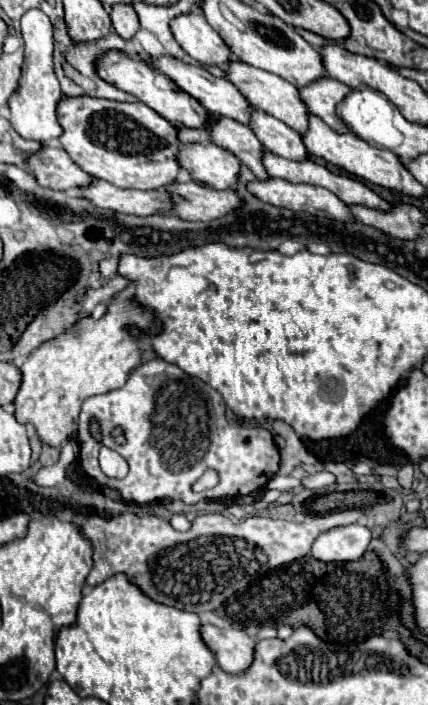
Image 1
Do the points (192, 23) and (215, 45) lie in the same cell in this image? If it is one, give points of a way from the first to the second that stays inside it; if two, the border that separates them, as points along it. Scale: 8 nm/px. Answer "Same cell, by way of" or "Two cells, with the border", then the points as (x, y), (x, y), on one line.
Same cell, by way of (204, 33)

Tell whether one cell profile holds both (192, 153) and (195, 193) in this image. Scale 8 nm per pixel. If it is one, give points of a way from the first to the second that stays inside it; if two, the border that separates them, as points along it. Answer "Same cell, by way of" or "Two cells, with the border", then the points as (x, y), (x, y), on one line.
Two cells, with the border (191, 179), (193, 179), (195, 182), (198, 182), (199, 184), (205, 184), (205, 186), (215, 188), (215, 190), (235, 191)

